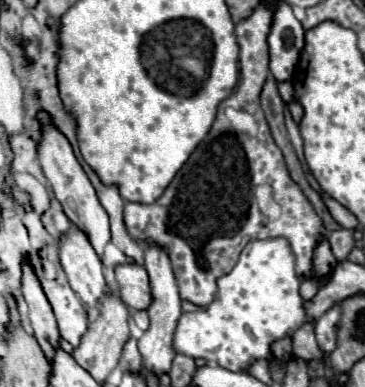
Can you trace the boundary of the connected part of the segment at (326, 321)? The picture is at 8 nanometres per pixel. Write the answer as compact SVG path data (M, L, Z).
M332 305L314 325L314 333L316 333L316 341L320 345L320 349L324 353L332 353L336 347L336 323L340 319L340 305Z

